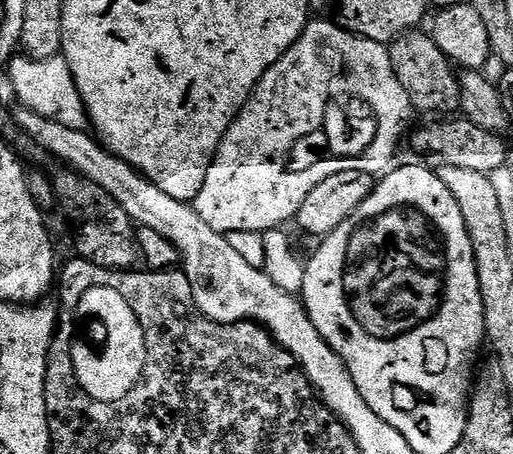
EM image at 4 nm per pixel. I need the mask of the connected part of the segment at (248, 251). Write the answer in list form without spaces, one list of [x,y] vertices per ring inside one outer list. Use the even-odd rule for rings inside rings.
[[[310,20],[295,45],[261,77],[261,83],[214,152],[213,164],[201,189],[200,201],[209,202],[209,206],[200,207],[203,220],[226,235],[228,244],[247,264],[263,269],[263,232],[284,227],[284,222],[292,223],[299,208],[303,208],[303,200],[327,176],[352,170],[384,176],[394,169],[397,145],[405,129],[406,134],[410,129],[409,114],[409,97],[403,84],[399,84],[391,68],[389,51],[382,43],[360,38],[333,20]],[[339,70],[345,88],[357,88],[357,94],[375,106],[383,126],[375,148],[365,158],[323,164],[323,122],[327,120],[327,104],[337,96],[331,80],[339,80]]]

